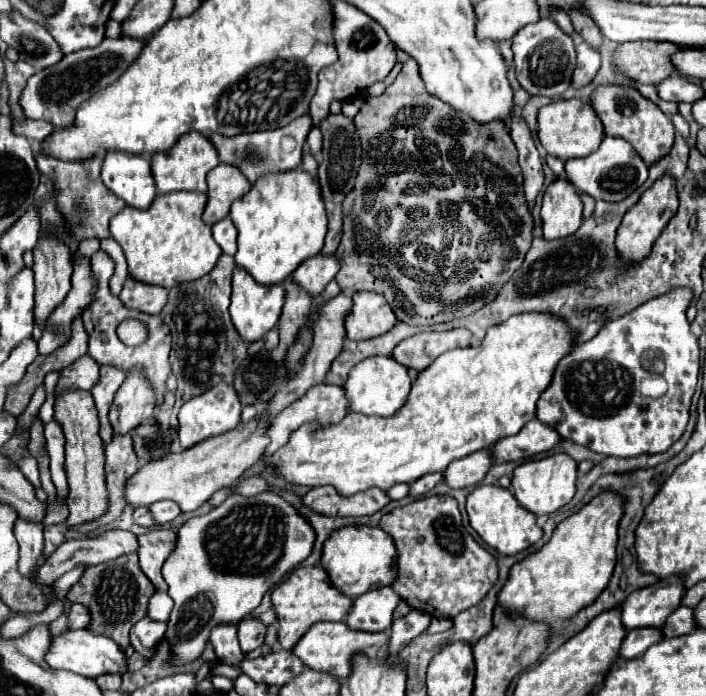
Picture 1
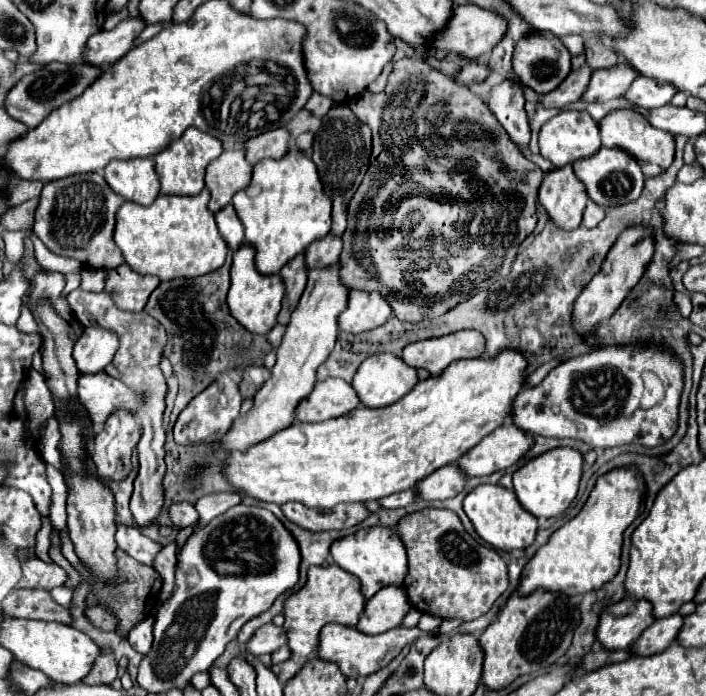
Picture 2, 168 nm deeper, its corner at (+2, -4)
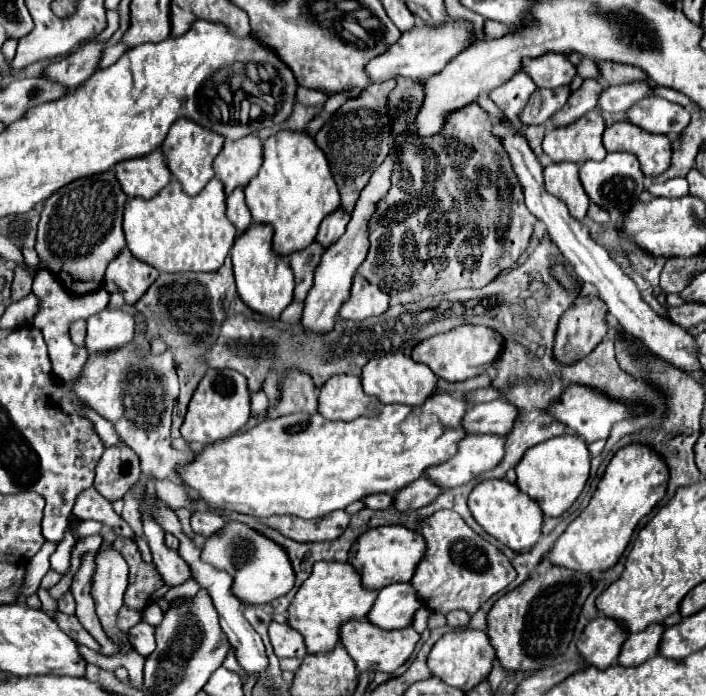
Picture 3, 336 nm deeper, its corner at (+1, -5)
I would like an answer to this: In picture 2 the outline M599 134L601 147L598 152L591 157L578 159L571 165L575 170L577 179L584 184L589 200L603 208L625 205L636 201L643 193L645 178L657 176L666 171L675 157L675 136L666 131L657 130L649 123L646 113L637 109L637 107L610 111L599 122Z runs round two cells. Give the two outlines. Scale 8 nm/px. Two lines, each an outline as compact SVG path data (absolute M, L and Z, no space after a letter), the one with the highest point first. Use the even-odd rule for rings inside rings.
M637 107L610 111L599 122L599 134L601 146L617 147L617 149L623 149L632 155L632 158L639 163L645 178L657 176L666 171L675 157L675 136L666 131L657 130L649 123L646 113Z
M601 146L591 157L578 159L571 163L575 175L584 184L589 200L603 208L625 205L640 198L645 187L645 175L636 159L627 151Z

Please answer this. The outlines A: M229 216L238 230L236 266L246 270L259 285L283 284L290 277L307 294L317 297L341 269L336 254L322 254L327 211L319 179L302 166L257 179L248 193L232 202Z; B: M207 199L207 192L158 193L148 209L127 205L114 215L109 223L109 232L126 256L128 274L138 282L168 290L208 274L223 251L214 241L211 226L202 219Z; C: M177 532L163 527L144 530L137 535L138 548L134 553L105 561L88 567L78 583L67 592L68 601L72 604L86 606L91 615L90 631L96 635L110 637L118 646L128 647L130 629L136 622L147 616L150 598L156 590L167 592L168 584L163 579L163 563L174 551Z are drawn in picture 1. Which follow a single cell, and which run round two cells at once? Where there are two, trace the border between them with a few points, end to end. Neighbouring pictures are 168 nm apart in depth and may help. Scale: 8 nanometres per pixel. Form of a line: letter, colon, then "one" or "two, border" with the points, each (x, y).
A: two, border (321, 252), (308, 257), (289, 276)
B: one
C: two, border (135, 552), (141, 570), (155, 590)

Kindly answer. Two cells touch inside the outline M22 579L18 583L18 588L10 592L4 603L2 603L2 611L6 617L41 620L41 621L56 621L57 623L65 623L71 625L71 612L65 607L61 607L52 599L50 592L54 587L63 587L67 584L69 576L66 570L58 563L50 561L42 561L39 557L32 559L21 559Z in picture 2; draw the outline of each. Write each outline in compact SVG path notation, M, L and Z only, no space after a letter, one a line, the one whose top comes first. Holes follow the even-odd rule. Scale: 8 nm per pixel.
M39 557L21 559L22 579L18 588L44 589L51 591L54 587L63 587L67 584L69 576L66 570L58 563L42 561Z
M16 588L4 599L2 611L6 617L56 621L71 625L70 610L59 606L50 595L44 589Z

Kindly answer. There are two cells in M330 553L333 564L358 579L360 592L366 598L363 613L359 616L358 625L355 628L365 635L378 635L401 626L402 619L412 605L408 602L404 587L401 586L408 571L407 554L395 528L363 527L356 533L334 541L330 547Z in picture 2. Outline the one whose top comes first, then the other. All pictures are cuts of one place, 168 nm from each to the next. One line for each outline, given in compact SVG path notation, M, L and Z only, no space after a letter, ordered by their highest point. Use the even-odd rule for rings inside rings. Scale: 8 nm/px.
M374 526L361 528L356 533L334 541L330 547L333 564L338 565L355 576L360 583L360 592L364 598L371 599L383 587L389 585L401 586L408 571L407 554L405 547L396 534L395 528Z
M389 585L367 599L356 629L365 635L378 635L401 626L410 611L410 602L404 587Z

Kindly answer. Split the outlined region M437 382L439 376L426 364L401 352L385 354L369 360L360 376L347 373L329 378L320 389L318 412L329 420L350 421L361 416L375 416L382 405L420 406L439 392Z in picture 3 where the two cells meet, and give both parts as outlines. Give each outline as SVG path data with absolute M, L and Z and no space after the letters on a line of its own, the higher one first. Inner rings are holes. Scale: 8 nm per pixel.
M401 352L390 353L373 358L365 364L360 374L362 387L368 396L375 396L382 405L401 404L409 406L420 406L433 394L439 392L437 382L439 376L426 364L413 360L410 356Z
M351 373L332 376L320 389L318 412L329 420L350 421L361 416L375 416L381 410L382 402L365 394L360 376Z

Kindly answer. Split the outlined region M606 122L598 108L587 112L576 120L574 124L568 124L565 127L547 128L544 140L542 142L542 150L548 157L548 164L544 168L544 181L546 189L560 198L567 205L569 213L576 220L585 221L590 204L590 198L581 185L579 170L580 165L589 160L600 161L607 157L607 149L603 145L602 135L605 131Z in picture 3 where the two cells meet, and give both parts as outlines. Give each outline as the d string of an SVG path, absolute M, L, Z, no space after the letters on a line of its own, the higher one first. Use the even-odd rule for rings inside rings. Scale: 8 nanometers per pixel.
M598 108L587 112L574 124L547 128L542 150L549 162L575 162L577 165L589 160L600 161L607 157L602 135L606 122Z
M548 162L544 168L546 189L567 205L576 220L585 221L590 198L581 185L580 165L575 162Z

